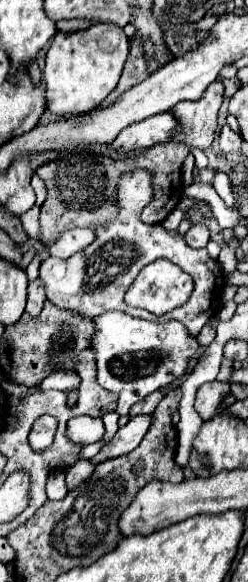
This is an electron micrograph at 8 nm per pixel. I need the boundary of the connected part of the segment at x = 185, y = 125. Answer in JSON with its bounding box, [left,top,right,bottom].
[171,83,223,149]

